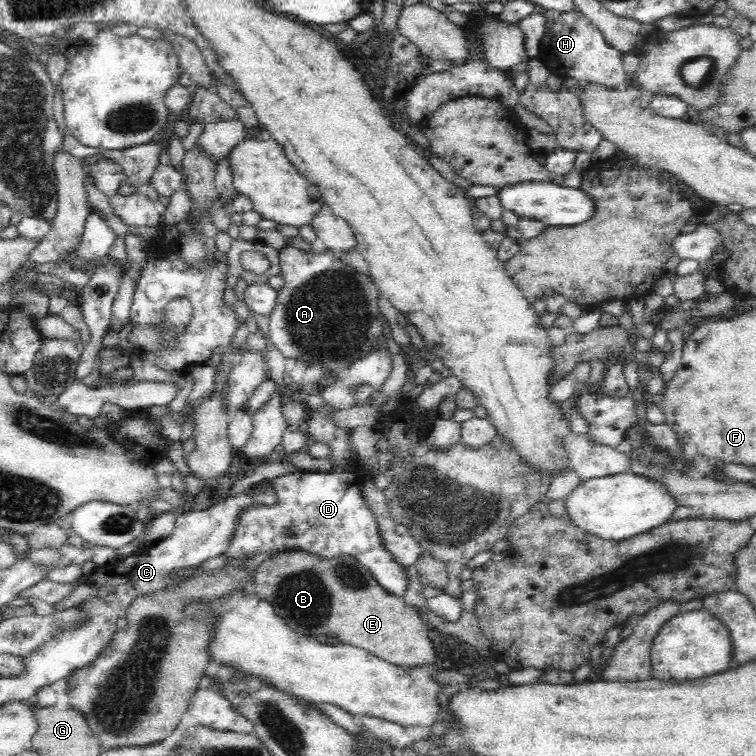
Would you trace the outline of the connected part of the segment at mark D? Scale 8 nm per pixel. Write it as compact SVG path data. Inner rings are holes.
M308 411L305 417L305 423L303 425L303 429L308 433L309 438L312 442L321 442L325 443L330 447L330 461L336 461L336 470L332 470L332 472L307 472L301 471L294 475L293 473L286 474L284 476L272 478L271 480L267 480L267 482L271 482L275 488L277 488L277 501L274 504L271 504L270 507L262 506L261 504L256 504L256 506L250 506L246 512L242 512L240 514L240 522L238 522L238 528L236 528L236 534L234 534L234 538L232 538L232 542L230 542L230 546L228 546L228 550L226 550L224 556L226 558L230 557L243 557L244 555L255 556L262 552L268 552L272 550L284 551L293 548L302 548L304 551L318 553L320 557L335 557L336 555L348 554L350 556L356 557L360 564L364 565L371 573L372 576L377 580L377 583L386 591L388 594L392 596L396 596L398 598L403 598L404 594L408 590L408 586L410 586L410 577L408 577L408 571L406 571L406 566L398 563L396 561L396 557L390 553L390 549L386 549L384 547L384 541L382 541L382 535L380 535L380 529L378 529L378 523L376 522L373 512L370 510L368 504L363 499L360 488L362 488L362 483L365 481L365 478L360 477L358 471L358 463L354 461L352 457L352 451L350 448L353 447L352 441L350 441L351 431L344 432L342 430L336 430L332 423L322 416L319 412Z

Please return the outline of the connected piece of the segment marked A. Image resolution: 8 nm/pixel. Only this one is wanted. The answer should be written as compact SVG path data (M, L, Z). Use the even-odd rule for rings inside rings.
M292 246L279 250L279 260L284 286L278 290L278 304L269 316L269 340L286 358L305 362L307 366L319 365L324 377L340 380L339 375L352 361L366 355L380 344L387 344L383 334L384 327L378 317L379 291L370 277L358 273L346 262L335 258L332 252L304 252Z

